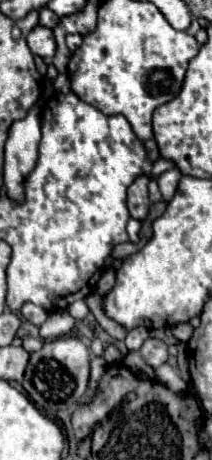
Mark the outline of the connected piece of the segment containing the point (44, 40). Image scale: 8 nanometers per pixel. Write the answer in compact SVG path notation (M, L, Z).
M40 25L34 27L34 29L28 33L26 41L28 41L30 51L32 51L34 55L40 55L42 59L52 59L54 53L56 53L54 33L52 33L52 29L48 29L48 27L40 27Z

